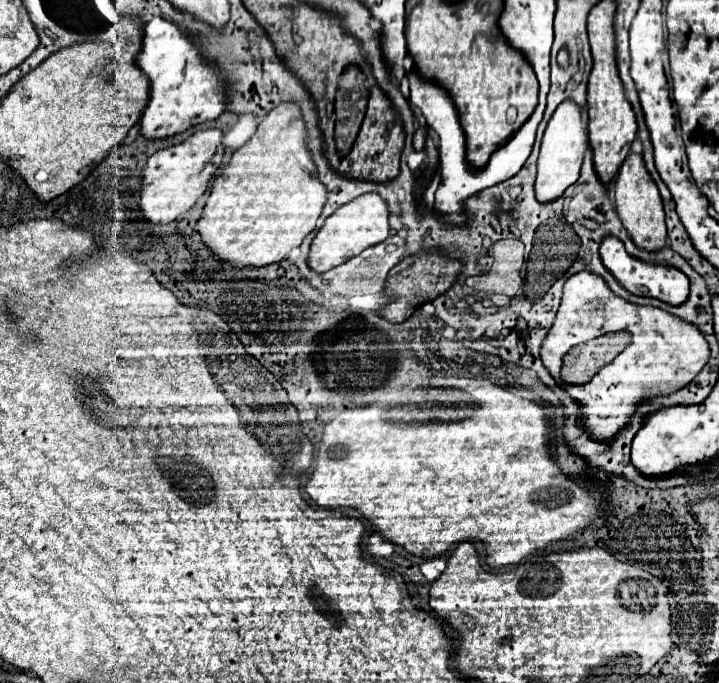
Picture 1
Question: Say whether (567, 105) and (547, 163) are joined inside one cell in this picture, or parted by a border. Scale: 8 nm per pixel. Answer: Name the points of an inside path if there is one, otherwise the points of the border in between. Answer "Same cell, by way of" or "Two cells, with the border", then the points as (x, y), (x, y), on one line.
Same cell, by way of (567, 134)

